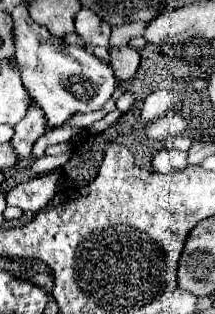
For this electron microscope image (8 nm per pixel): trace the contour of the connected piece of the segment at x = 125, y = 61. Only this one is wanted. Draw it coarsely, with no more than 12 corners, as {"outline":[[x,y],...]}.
{"outline":[[131,46],[109,48],[111,68],[119,80],[129,80],[139,68]]}

